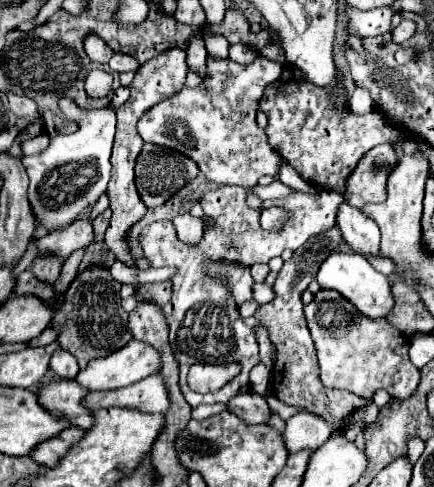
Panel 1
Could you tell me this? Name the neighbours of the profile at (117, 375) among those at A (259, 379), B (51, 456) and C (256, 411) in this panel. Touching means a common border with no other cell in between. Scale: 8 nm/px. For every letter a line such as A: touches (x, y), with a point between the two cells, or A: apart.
A: apart
B: apart
C: apart

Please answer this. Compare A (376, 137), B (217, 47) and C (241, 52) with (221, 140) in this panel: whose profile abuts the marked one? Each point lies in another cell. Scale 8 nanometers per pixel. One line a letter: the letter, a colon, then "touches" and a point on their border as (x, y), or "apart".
A: touches (270, 144)
B: touches (217, 58)
C: touches (241, 63)

